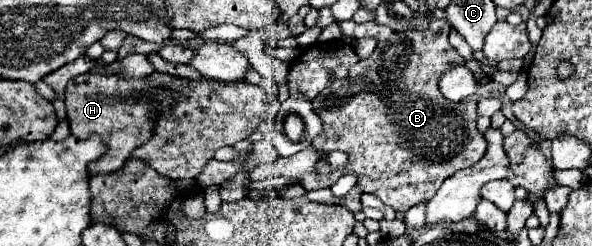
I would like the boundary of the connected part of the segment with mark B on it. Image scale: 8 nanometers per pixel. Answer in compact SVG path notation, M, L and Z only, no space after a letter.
M434 20L434 22L430 24L430 28L424 30L424 32L414 30L414 32L392 34L390 40L378 42L376 50L374 50L368 58L364 58L364 60L360 60L356 66L352 66L348 78L336 80L330 88L322 90L322 94L318 94L318 98L312 100L312 102L314 102L314 108L316 108L316 114L318 114L318 116L322 118L322 122L324 122L324 130L322 130L320 136L314 138L312 146L318 148L318 150L324 150L324 152L332 152L332 150L346 152L346 154L348 154L348 166L346 166L346 170L332 170L330 174L306 174L306 176L302 178L302 182L300 182L306 190L330 188L330 186L336 184L336 180L338 180L342 174L354 172L354 174L358 176L358 186L360 186L364 192L370 192L370 194L378 196L386 206L392 206L396 212L408 212L412 206L416 206L416 204L420 204L420 202L424 202L424 200L430 200L430 198L436 194L438 186L440 186L450 174L454 174L454 172L458 172L458 170L462 170L462 168L474 166L474 164L484 156L484 152L486 152L486 140L484 140L484 136L476 130L476 118L478 118L478 114L476 114L476 102L470 102L470 100L450 102L448 98L442 96L442 92L440 92L440 88L438 88L438 78L442 78L444 72L448 72L450 68L462 66L462 64L466 62L466 60L450 46L450 42L448 42L448 32L450 32L450 24L448 24L446 20Z

